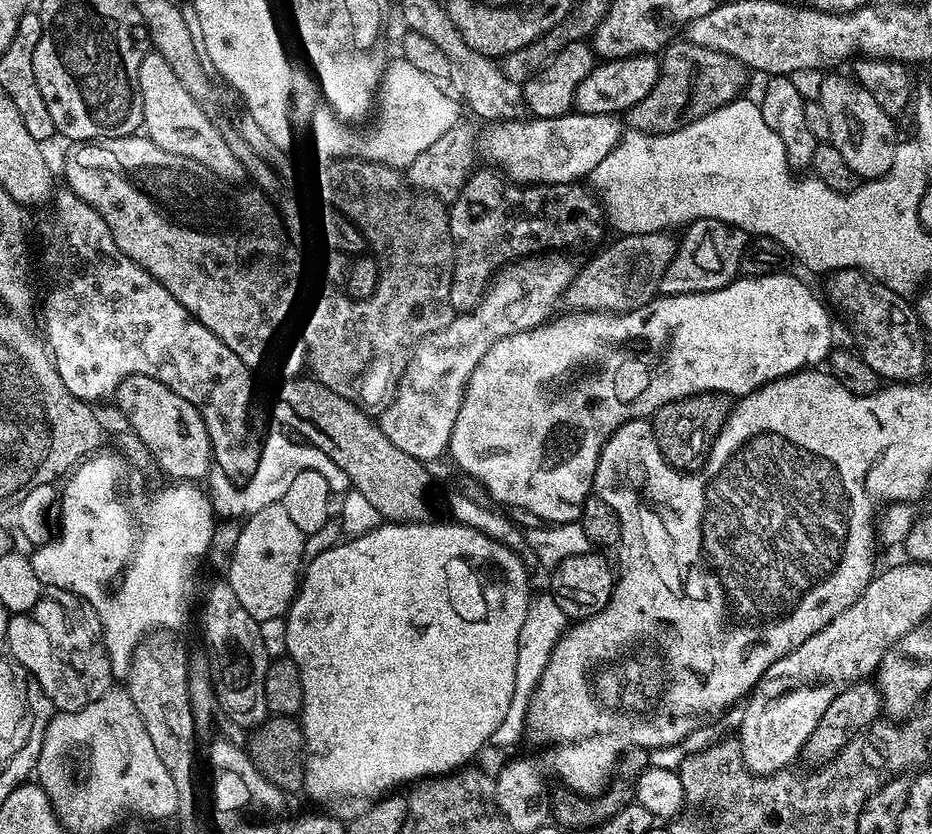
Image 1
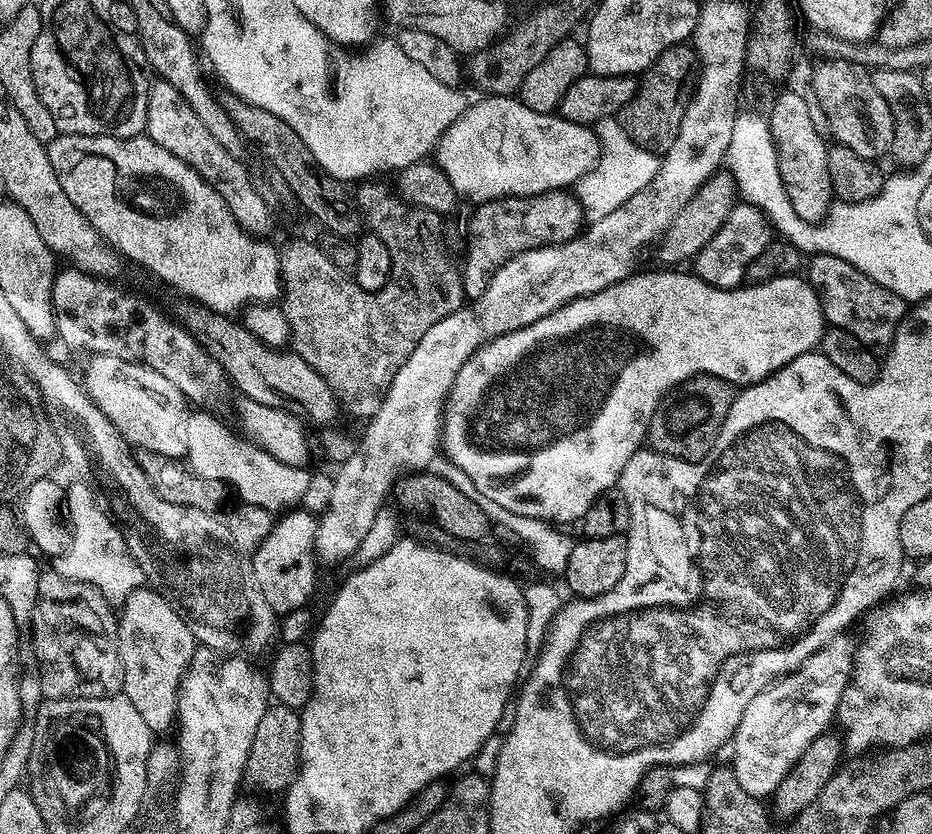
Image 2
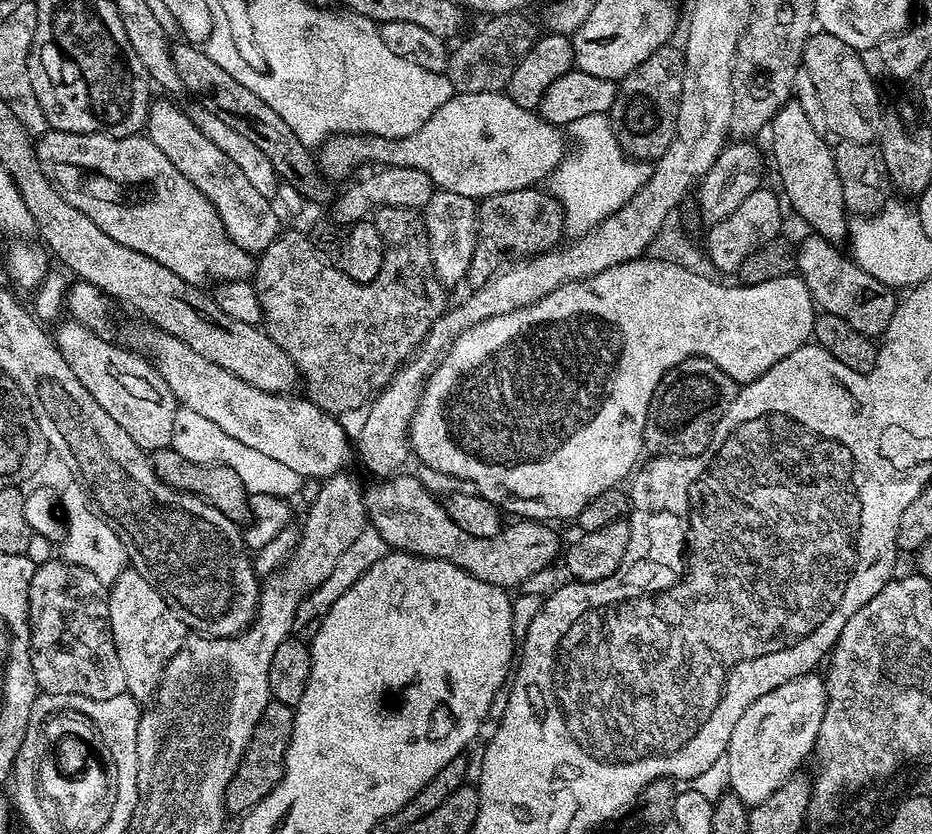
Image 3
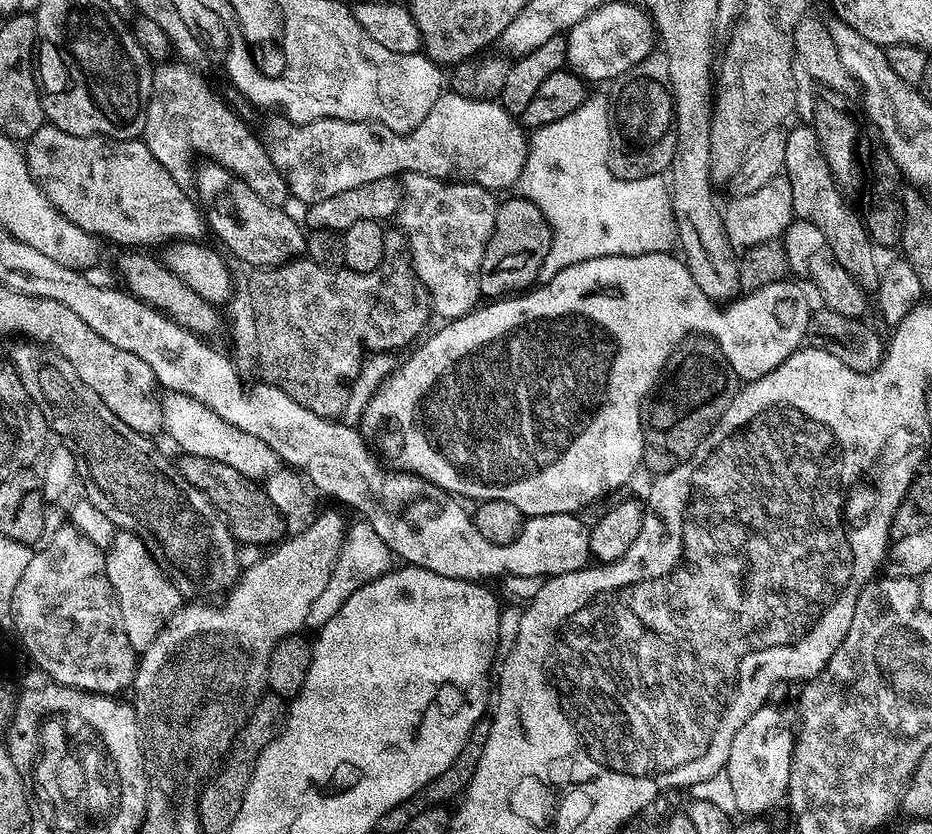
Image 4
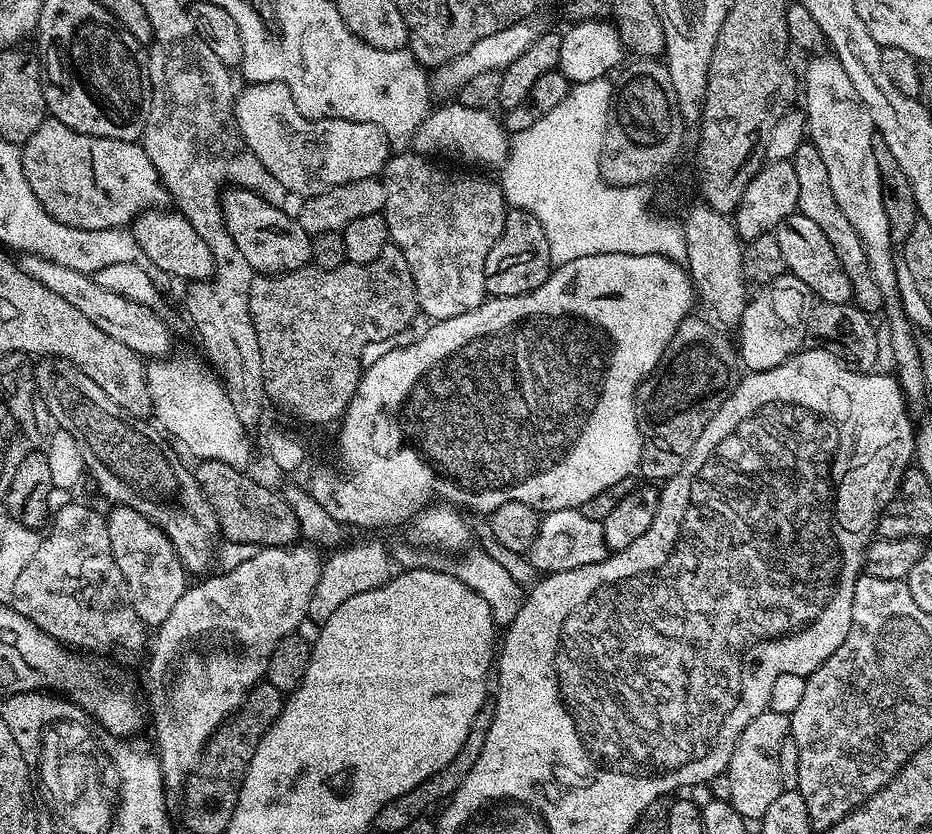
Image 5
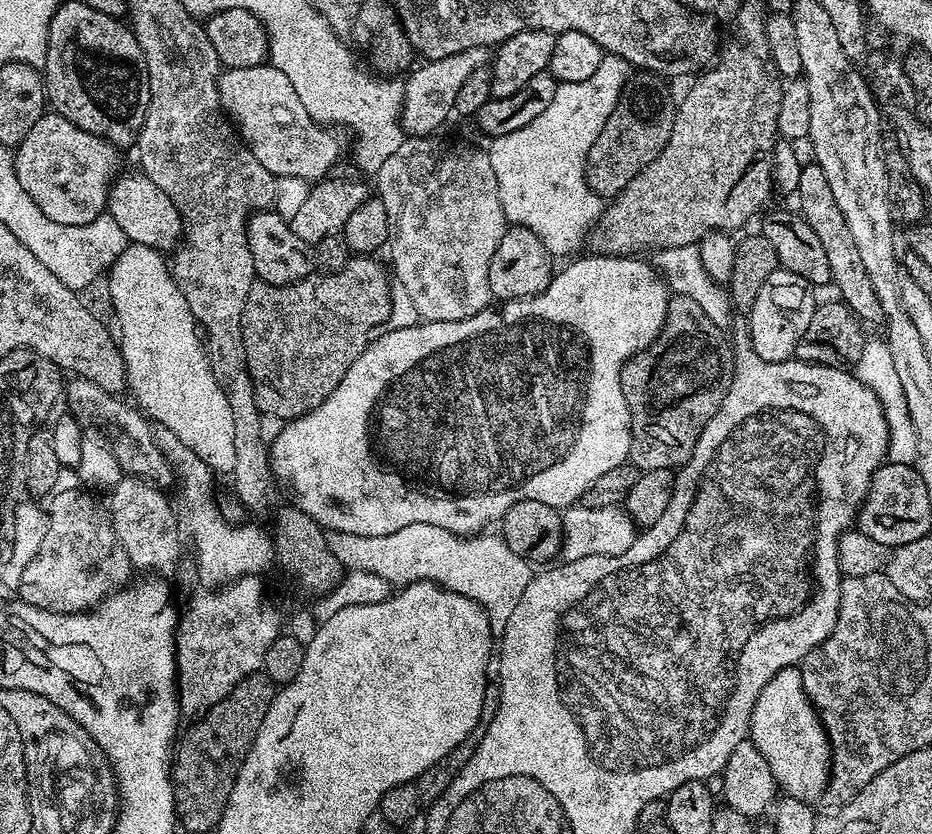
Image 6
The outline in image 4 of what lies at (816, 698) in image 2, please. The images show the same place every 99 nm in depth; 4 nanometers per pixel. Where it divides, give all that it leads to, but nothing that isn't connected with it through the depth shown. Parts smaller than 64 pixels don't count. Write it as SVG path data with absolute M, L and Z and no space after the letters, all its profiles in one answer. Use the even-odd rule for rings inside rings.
M765 706L750 714L750 718L746 718L746 726L734 734L734 743L730 746L726 769L728 788L732 791L737 810L748 812L744 814L768 814L764 812L770 811L779 800L781 803L788 794L790 766L798 732L794 727L793 713L791 716L784 708L772 707Z

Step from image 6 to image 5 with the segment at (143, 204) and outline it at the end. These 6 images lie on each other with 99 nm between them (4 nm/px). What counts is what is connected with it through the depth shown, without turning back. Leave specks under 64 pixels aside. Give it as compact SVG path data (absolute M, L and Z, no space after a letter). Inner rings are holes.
M149 210L136 217L130 225L130 230L142 250L144 260L153 269L165 272L168 276L177 276L183 282L212 279L214 258L210 254L210 246L202 242L198 230L190 226L190 222L181 212L175 210Z

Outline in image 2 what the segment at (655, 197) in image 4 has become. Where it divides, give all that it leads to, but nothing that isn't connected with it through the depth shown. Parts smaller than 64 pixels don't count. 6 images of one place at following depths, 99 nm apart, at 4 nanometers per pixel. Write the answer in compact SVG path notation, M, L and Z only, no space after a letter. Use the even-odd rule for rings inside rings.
M607 116L594 126L596 136L600 139L600 157L594 167L588 171L588 200L586 196L586 216L589 221L618 210L626 198L634 198L658 174L661 157L653 149L643 148L626 134L616 116Z

